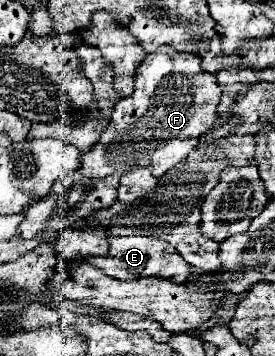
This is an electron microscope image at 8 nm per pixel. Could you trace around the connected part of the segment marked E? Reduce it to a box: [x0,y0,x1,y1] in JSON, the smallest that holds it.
[84,236,192,284]

